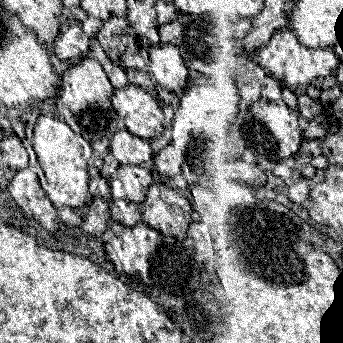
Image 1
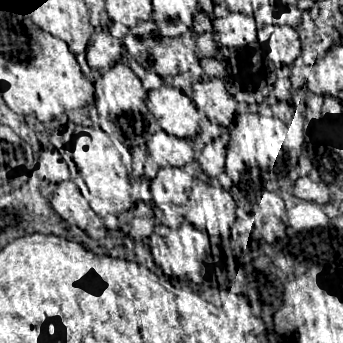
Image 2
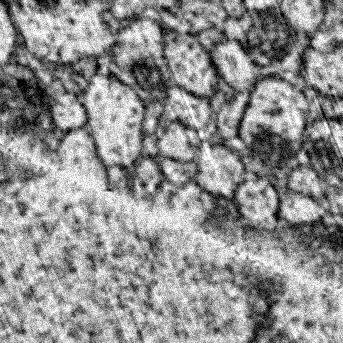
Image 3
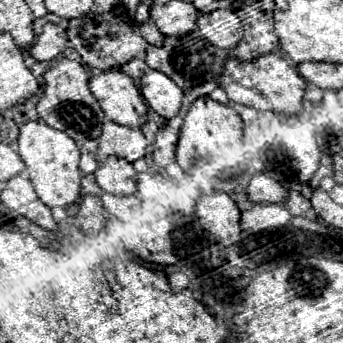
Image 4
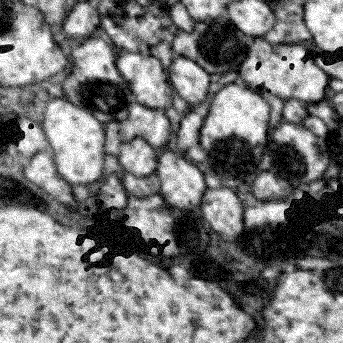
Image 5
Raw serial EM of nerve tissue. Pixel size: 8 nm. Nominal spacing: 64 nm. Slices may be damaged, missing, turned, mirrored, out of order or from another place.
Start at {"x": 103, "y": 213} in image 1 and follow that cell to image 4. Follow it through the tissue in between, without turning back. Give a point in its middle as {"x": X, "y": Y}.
{"x": 94, "y": 215}

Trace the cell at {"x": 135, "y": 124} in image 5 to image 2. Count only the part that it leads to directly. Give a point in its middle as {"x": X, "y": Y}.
{"x": 164, "y": 152}

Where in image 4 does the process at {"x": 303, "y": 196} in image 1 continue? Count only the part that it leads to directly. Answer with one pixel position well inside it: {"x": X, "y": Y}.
{"x": 335, "y": 215}

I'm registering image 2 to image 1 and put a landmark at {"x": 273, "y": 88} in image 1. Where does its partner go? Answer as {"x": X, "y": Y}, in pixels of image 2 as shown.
{"x": 332, "y": 107}

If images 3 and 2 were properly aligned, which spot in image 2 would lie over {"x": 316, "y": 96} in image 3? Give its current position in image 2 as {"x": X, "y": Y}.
{"x": 313, "y": 102}

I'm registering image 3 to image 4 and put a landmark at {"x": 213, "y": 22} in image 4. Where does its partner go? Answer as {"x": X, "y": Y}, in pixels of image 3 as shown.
{"x": 293, "y": 2}

